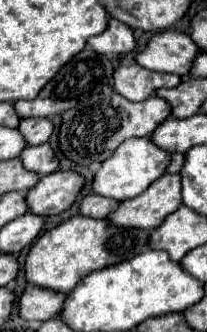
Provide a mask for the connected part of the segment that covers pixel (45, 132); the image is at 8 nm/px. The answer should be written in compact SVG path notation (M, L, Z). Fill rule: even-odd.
M29 118L29 120L21 120L17 130L25 136L25 142L29 146L37 146L49 140L53 132L53 124L47 118Z

